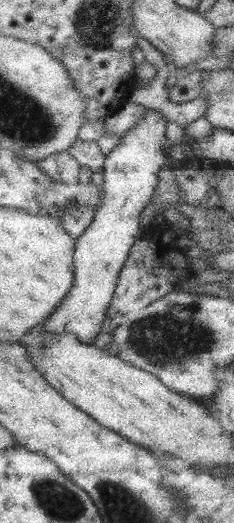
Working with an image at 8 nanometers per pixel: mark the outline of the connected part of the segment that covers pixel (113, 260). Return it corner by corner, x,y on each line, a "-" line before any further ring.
150,110
135,127
121,136
119,143
106,156
103,200
87,232
76,240
75,281
60,307
41,325
45,337
75,334
79,341
93,345
95,337
103,332
103,323
115,297
120,273
141,234
141,211
151,203
151,197
159,185
161,167
168,165
169,139
165,137
165,131
165,115

